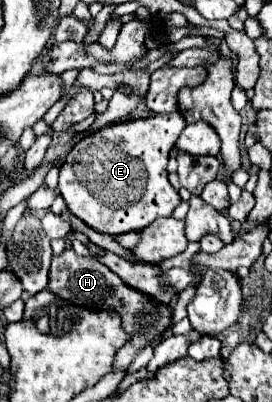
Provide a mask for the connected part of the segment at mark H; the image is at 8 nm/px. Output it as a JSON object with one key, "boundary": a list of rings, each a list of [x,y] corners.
{"boundary":[[[64,251],[58,257],[52,257],[50,273],[48,273],[48,289],[50,293],[58,295],[60,299],[80,305],[84,309],[98,309],[98,311],[112,311],[118,313],[122,319],[122,329],[130,335],[130,341],[118,349],[114,357],[112,369],[128,369],[130,363],[136,359],[140,349],[146,345],[156,345],[158,341],[164,339],[166,331],[172,325],[172,307],[162,305],[160,301],[154,301],[152,297],[146,297],[146,293],[138,293],[130,289],[124,281],[116,277],[106,265],[98,263],[94,257],[76,257],[74,251]]]}

